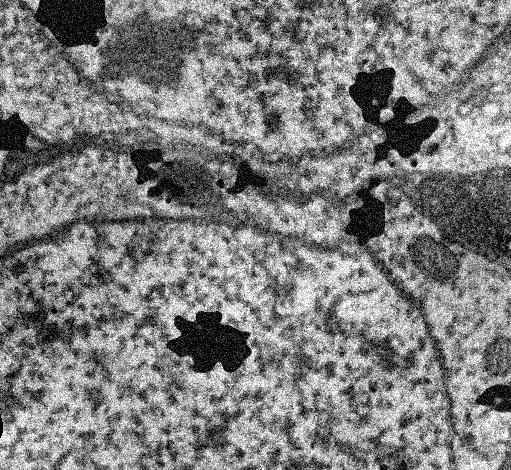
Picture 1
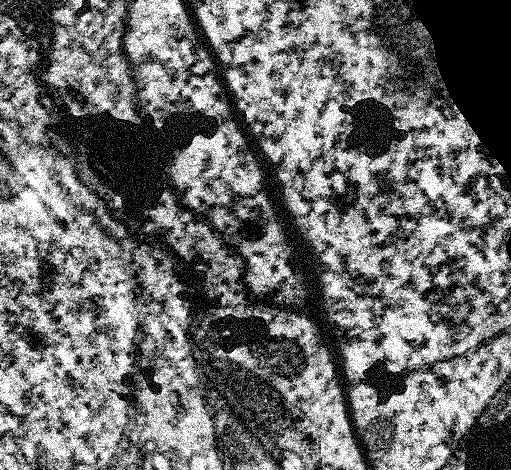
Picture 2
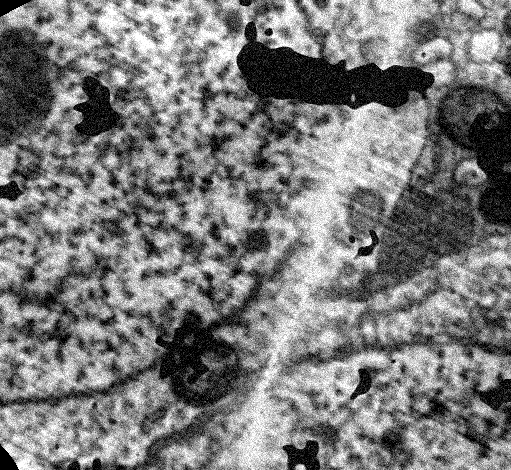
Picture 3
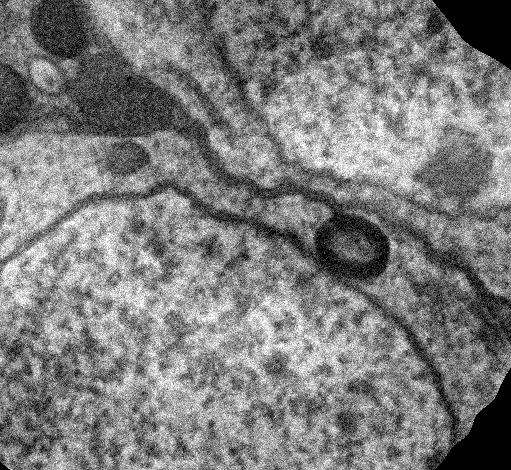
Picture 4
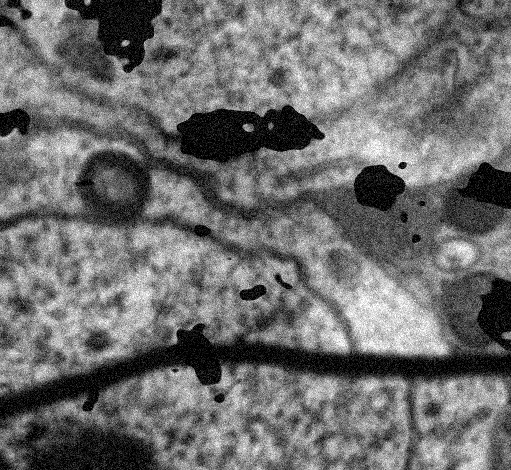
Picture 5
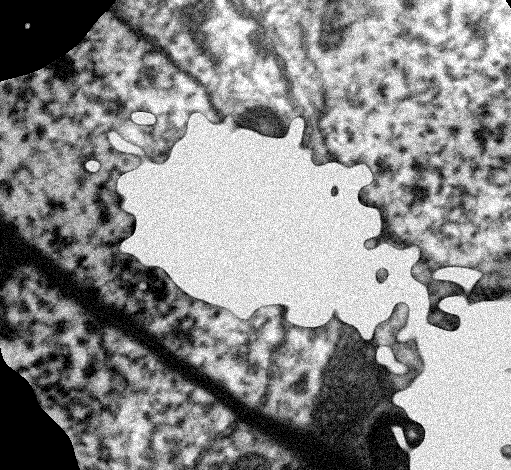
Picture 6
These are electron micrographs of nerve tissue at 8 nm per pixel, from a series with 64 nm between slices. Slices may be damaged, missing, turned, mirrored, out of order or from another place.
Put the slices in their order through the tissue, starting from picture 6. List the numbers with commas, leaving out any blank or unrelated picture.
6, 5, 4, 3, 2, 1

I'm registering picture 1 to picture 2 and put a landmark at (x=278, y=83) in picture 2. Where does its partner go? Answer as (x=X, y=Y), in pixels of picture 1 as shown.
(x=134, y=388)

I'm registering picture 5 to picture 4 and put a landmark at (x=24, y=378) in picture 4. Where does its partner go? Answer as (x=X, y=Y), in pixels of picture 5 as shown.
(x=317, y=451)

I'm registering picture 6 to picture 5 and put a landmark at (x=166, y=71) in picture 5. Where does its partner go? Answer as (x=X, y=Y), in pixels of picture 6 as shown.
(x=366, y=96)

